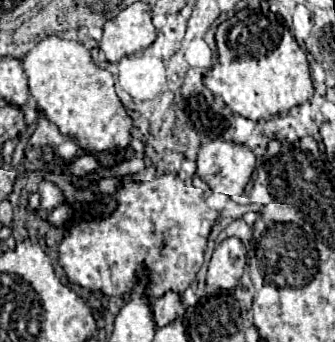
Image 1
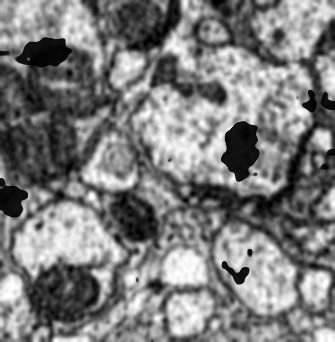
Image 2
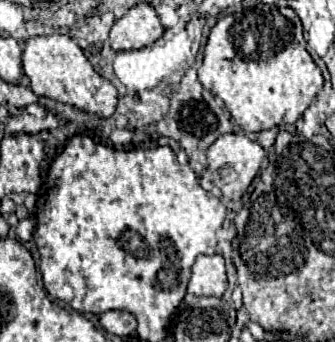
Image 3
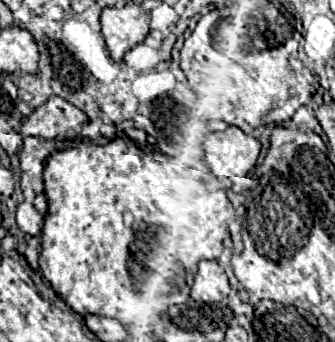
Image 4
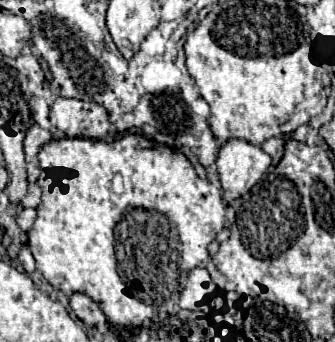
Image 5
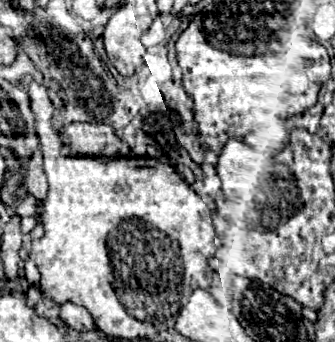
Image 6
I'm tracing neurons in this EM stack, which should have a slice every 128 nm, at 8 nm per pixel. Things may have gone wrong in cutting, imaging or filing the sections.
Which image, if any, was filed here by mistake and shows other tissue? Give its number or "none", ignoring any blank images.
none

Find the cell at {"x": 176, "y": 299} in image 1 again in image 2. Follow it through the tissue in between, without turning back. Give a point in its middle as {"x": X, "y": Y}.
{"x": 212, "y": 30}

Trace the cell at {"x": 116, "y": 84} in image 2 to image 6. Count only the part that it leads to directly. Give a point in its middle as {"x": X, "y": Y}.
{"x": 199, "y": 322}

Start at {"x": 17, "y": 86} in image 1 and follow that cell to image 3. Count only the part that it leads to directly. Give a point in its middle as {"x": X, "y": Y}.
{"x": 7, "y": 53}

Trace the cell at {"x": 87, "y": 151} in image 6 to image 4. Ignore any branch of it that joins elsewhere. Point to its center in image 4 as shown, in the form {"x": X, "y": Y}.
{"x": 57, "y": 120}

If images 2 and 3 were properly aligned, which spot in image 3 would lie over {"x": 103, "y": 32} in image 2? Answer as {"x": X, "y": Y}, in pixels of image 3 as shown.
{"x": 240, "y": 304}

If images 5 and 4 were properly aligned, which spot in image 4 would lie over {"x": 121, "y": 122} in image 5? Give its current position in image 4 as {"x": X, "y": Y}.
{"x": 111, "y": 127}

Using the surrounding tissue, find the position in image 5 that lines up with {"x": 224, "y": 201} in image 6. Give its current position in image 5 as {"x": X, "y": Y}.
{"x": 227, "y": 203}

